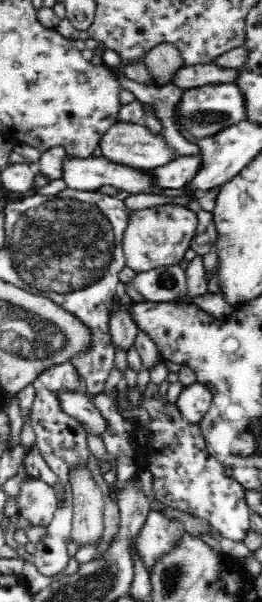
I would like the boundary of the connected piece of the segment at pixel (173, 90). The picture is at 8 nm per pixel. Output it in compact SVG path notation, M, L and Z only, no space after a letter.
M121 76L122 88L131 90L133 94L144 102L152 110L159 126L162 128L162 135L180 156L202 156L199 145L185 139L178 131L174 123L174 112L176 105L180 102L184 89L171 84L164 86L147 86Z

